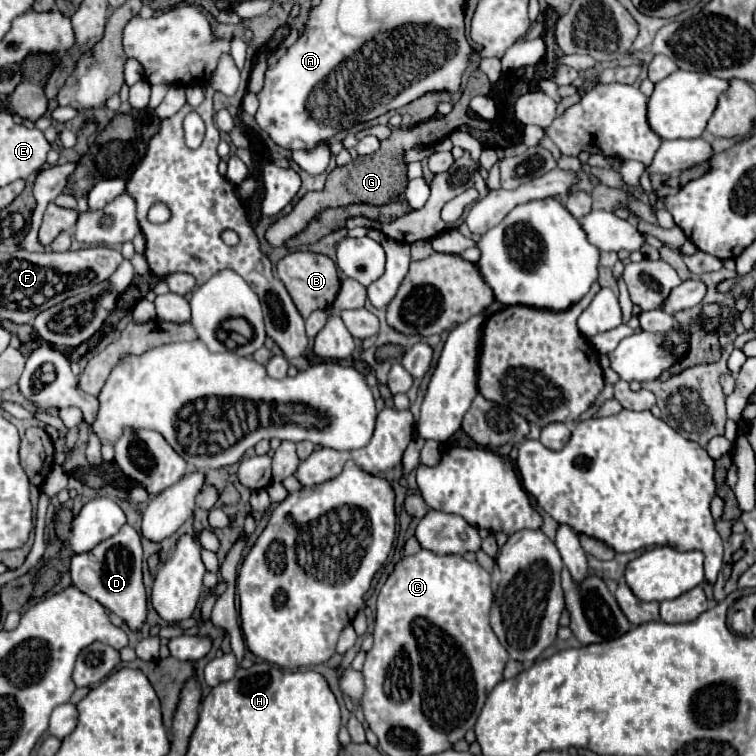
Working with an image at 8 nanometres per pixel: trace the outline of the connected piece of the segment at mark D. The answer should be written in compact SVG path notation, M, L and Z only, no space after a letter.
M123 525L115 537L99 543L89 555L75 555L75 559L71 559L71 581L79 591L119 615L131 629L141 629L147 617L147 595L141 579L141 559L141 535L131 525Z

